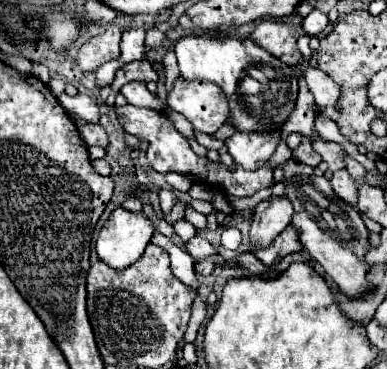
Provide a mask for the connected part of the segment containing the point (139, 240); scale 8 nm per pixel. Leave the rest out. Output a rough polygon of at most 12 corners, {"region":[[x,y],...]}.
{"region":[[116,207],[98,235],[100,261],[122,271],[154,227]]}

